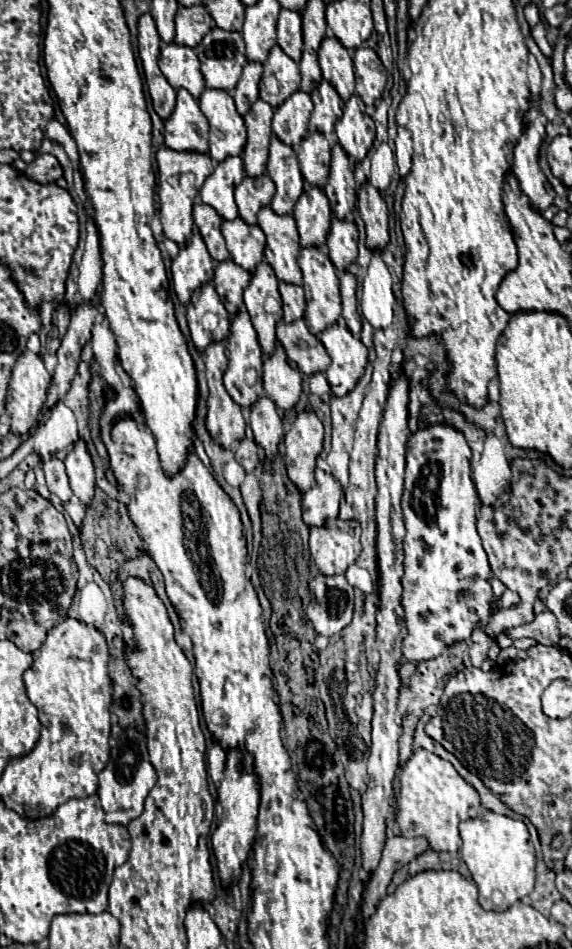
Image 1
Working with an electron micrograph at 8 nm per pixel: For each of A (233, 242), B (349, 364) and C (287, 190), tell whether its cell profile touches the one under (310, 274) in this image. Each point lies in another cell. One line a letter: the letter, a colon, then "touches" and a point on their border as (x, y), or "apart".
A: apart
B: touches (329, 325)
C: apart

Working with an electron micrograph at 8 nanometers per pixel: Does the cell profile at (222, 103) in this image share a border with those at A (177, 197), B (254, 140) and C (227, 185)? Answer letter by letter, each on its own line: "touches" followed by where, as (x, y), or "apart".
A: touches (211, 157)
B: touches (246, 133)
C: touches (227, 157)

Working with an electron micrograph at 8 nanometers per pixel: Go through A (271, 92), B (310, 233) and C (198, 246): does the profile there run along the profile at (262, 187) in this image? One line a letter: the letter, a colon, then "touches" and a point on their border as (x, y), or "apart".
A: apart
B: apart
C: apart

